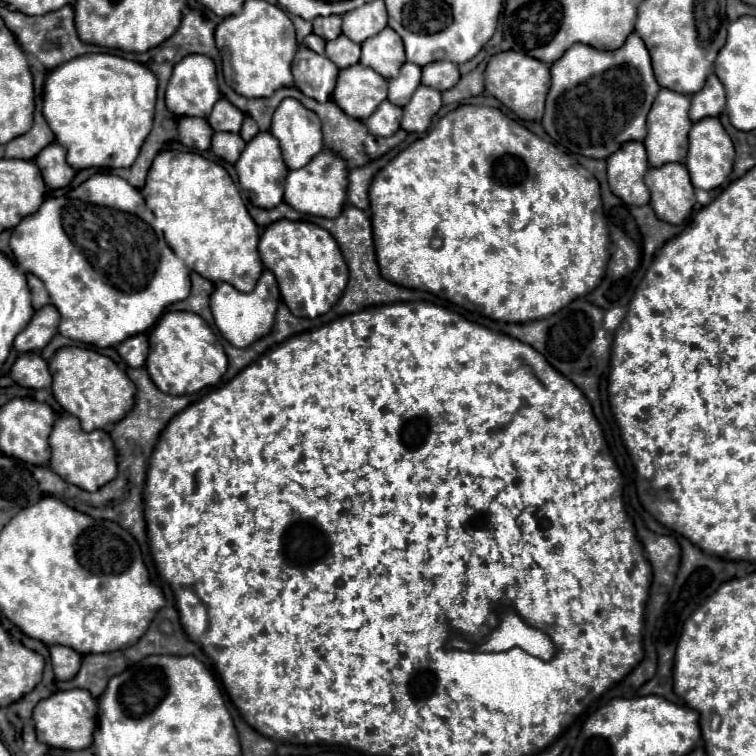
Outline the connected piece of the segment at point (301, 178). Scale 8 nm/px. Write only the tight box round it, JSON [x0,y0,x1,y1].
[283,150,347,218]

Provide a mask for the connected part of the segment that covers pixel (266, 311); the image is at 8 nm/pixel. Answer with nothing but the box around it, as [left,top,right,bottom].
[211,270,281,348]

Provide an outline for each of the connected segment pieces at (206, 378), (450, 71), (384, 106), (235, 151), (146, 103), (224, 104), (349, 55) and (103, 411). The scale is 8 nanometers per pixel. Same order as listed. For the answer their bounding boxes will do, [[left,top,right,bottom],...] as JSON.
[[145,312,227,396],[421,62,459,92],[365,100,401,136],[213,134,245,164],[43,54,157,170],[207,98,243,132],[327,36,361,68],[49,346,135,432]]

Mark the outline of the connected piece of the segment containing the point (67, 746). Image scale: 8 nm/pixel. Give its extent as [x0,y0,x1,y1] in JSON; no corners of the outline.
[33,690,97,750]

